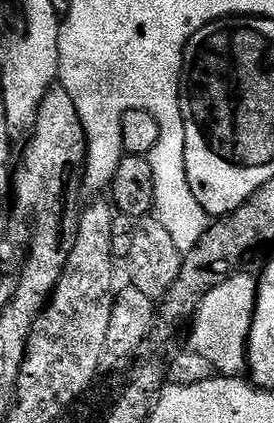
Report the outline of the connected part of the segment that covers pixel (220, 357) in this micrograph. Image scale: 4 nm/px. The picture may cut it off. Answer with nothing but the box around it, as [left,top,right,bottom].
[188,272,258,376]

